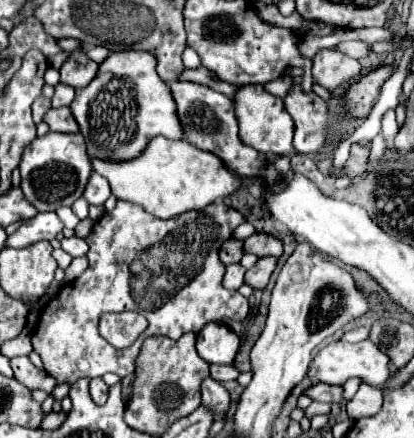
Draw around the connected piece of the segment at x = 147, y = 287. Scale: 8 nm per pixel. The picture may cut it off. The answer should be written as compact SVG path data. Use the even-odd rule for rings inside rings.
M117 201L117 207L113 209L113 211L105 211L103 215L101 215L101 219L93 225L93 229L91 229L91 233L87 235L87 245L89 245L89 251L87 251L87 259L89 259L89 267L83 271L83 275L81 277L77 277L75 281L71 281L71 283L67 283L63 289L61 289L61 293L59 293L59 297L55 297L43 311L41 311L41 315L39 315L39 321L37 321L37 325L35 325L35 329L33 329L33 351L41 357L41 361L43 361L43 367L45 367L45 371L49 373L49 375L53 375L55 379L57 379L57 383L61 385L61 383L75 383L77 379L81 379L81 377L89 377L89 379L93 379L93 377L99 377L99 375L105 375L105 373L117 373L117 375L129 375L129 373L133 373L135 371L135 357L139 355L139 349L141 349L141 345L143 345L143 341L149 337L149 335L165 335L165 337L171 337L171 339L179 339L183 333L189 333L189 331L193 331L193 333L199 333L199 329L203 329L203 325L207 325L207 323L211 323L211 321L215 321L215 323L219 323L219 321L223 321L223 319L235 319L235 321L243 321L247 315L249 315L249 303L247 303L247 299L241 295L241 293L237 293L237 291L229 291L229 289L225 289L223 285L221 285L221 281L223 281L223 275L225 275L225 267L223 267L223 263L219 261L219 245L223 243L223 241L227 241L229 237L231 237L231 233L233 233L233 229L237 227L237 225L241 225L241 223L245 223L245 219L243 219L243 215L239 213L239 211L235 211L235 209L231 209L231 207L227 207L223 201L219 201L219 203L213 203L213 205L209 205L207 209L203 209L203 211L189 211L189 213L183 213L183 215L179 215L179 217L175 217L175 219L167 219L167 221L163 221L163 219L157 219L157 217L151 217L145 209L141 209L141 205L135 205L135 203L127 203L127 201ZM107 311L135 311L135 313L141 313L147 321L149 321L149 327L143 331L143 335L131 345L131 347L127 347L127 349L113 349L113 345L107 345L107 341L99 335L99 317L103 315L103 313L107 313Z

